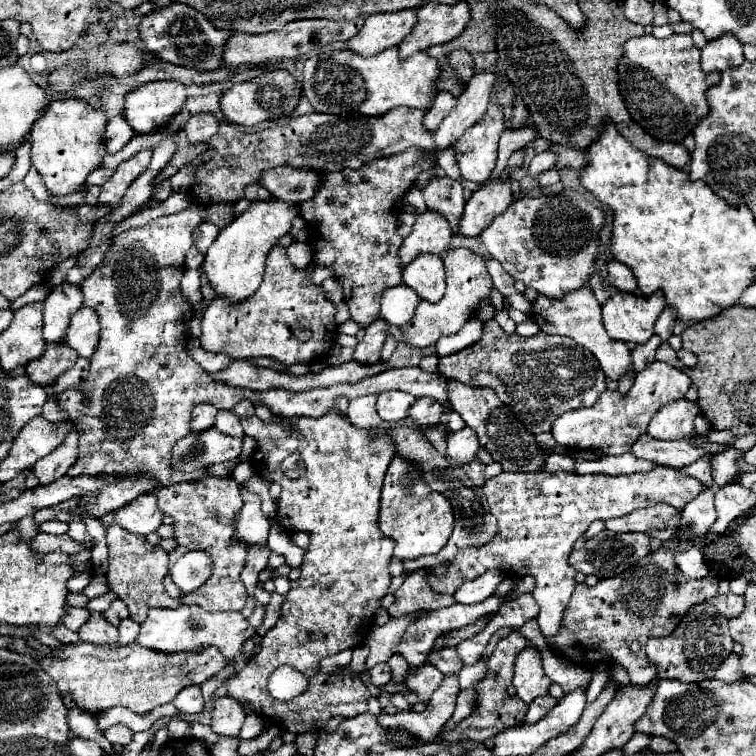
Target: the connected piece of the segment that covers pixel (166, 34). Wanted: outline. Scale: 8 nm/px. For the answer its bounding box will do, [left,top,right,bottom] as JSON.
[139,2,227,72]

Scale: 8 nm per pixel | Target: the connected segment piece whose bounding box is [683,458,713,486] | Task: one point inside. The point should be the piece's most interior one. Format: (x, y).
(701, 470)

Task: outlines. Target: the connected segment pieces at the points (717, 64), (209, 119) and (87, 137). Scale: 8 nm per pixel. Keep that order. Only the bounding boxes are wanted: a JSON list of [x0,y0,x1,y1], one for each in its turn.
[[701,36,743,74],[183,114,219,144],[31,100,107,196]]

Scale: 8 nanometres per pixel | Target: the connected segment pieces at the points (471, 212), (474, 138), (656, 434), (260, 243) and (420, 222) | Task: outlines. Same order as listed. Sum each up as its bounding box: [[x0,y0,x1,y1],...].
[[459,182,513,236],[455,104,505,182],[647,400,699,440],[203,200,299,304],[399,212,451,270]]

